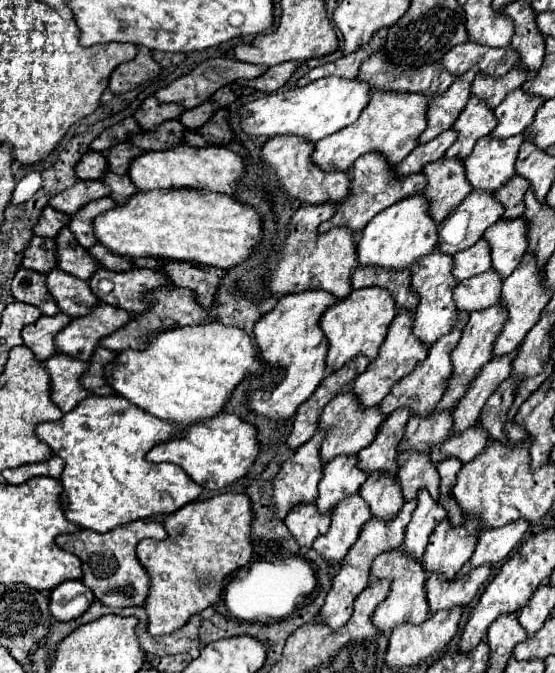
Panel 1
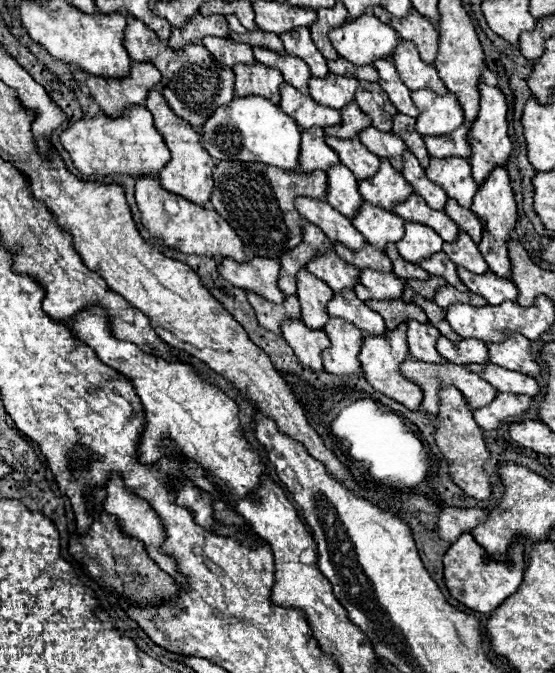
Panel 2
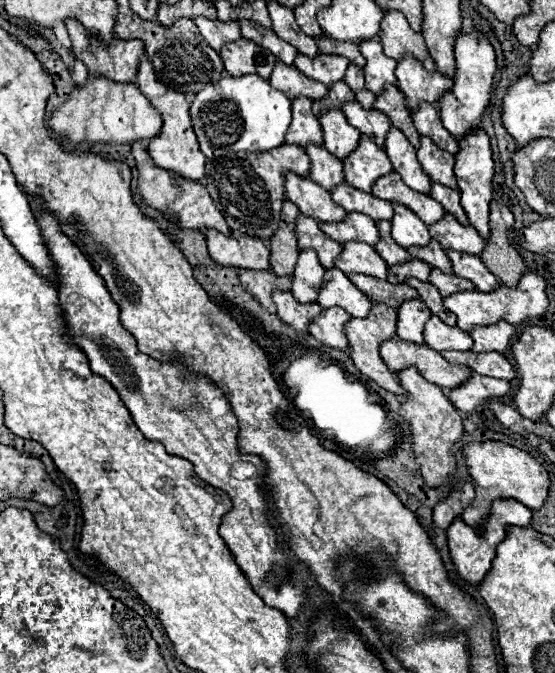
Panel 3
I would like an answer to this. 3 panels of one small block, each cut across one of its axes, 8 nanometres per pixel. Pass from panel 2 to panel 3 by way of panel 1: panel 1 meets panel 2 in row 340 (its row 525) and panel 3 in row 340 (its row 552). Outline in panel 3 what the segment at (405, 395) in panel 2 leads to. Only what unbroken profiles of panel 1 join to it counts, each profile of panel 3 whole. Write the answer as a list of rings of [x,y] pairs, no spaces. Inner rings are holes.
[[[378,302],[378,304],[372,306],[368,318],[350,318],[344,324],[344,334],[348,338],[350,358],[354,360],[354,366],[362,374],[372,378],[380,388],[384,388],[384,390],[388,390],[392,394],[404,394],[404,390],[396,382],[394,374],[388,372],[388,368],[386,368],[386,364],[384,364],[384,360],[380,358],[380,352],[378,352],[378,346],[380,346],[382,340],[388,340],[388,338],[396,336],[396,310],[392,310],[392,306],[384,306],[382,302]]]

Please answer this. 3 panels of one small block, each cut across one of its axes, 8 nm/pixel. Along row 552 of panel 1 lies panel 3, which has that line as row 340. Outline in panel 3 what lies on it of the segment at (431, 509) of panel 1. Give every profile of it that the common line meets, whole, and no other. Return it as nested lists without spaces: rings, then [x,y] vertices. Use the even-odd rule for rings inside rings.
[[[414,298],[412,302],[404,302],[398,312],[398,322],[396,322],[396,334],[402,340],[414,342],[414,344],[424,344],[422,332],[426,320],[432,316],[430,310],[420,302],[420,298]]]

